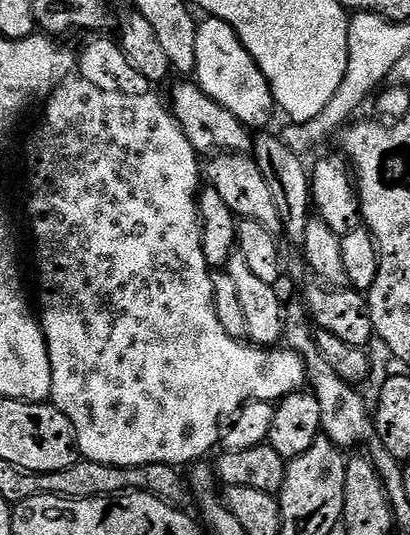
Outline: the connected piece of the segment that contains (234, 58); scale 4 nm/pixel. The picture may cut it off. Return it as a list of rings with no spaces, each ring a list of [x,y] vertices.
[[[208,16],[204,21],[201,19],[196,28],[195,83],[214,102],[225,107],[249,129],[263,129],[267,125],[264,123],[271,118],[272,112],[274,113],[272,88],[268,84],[268,79],[262,74],[252,55],[248,53],[246,46],[242,46],[238,34],[229,24],[222,22],[216,16]]]

